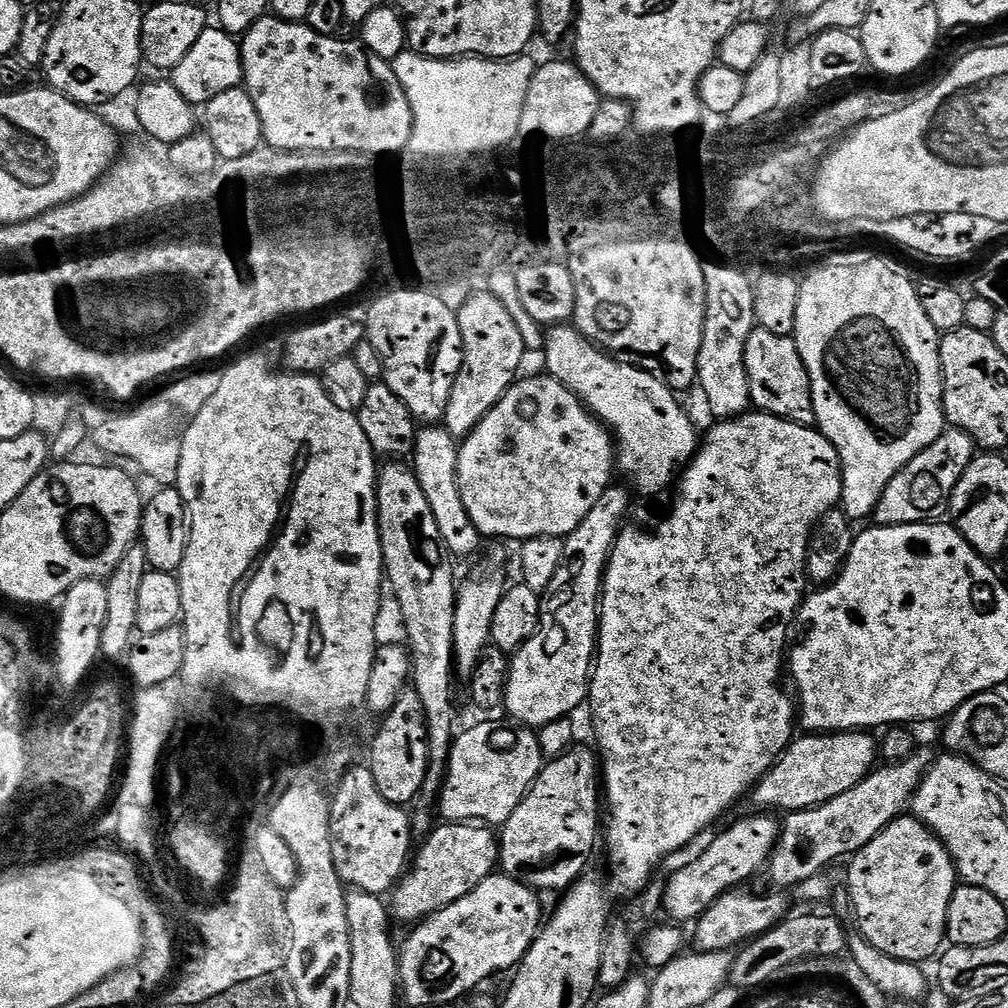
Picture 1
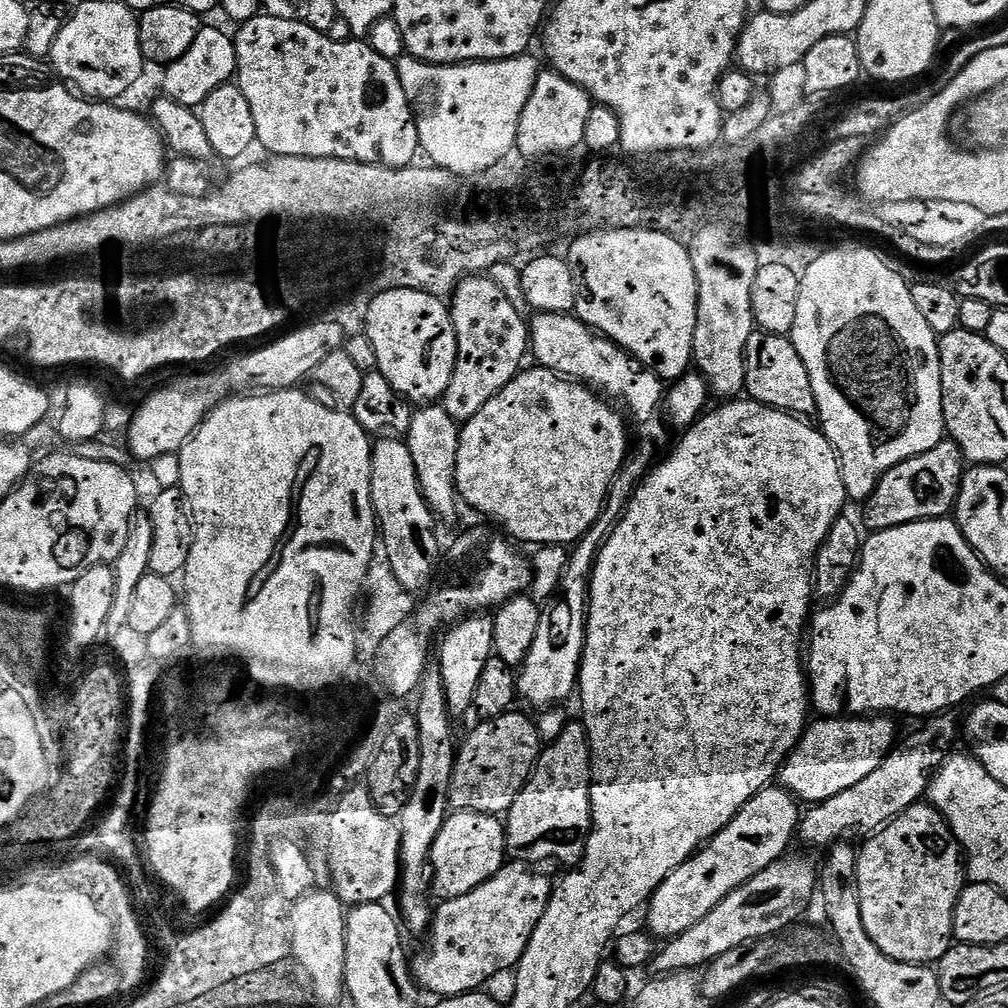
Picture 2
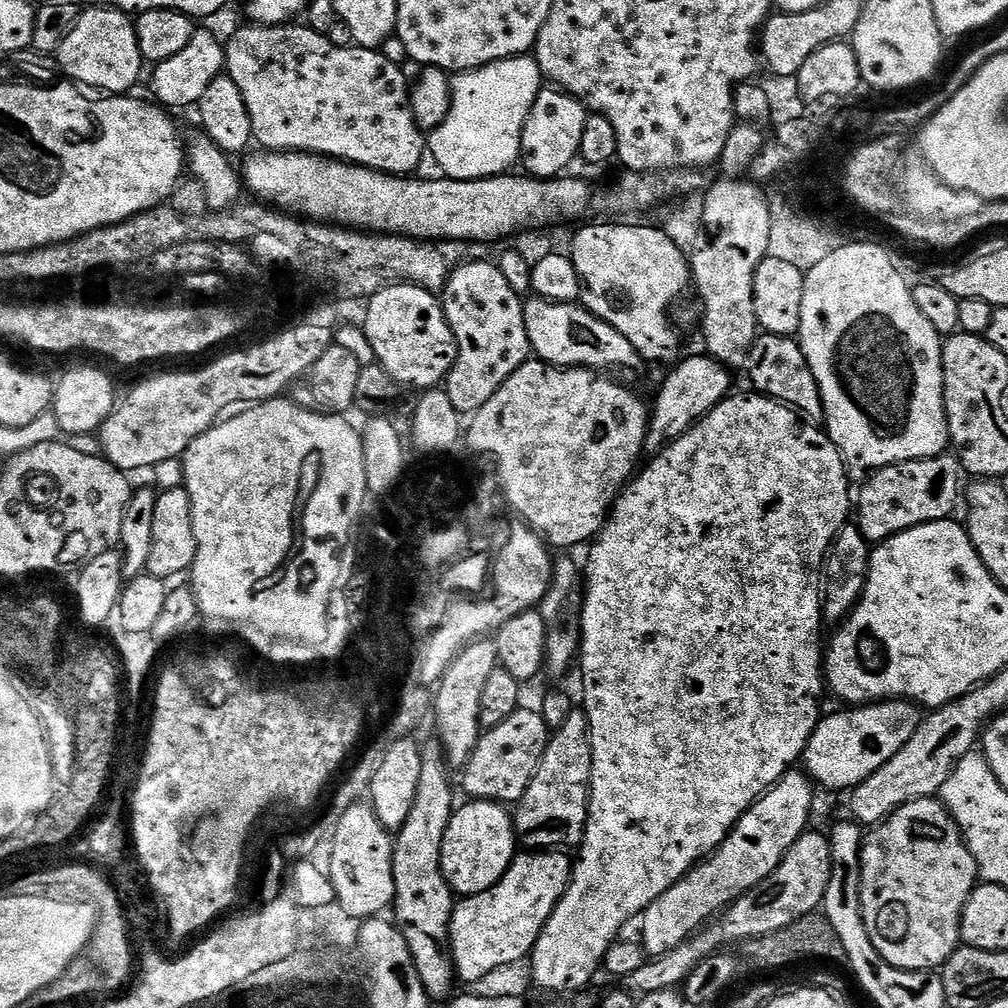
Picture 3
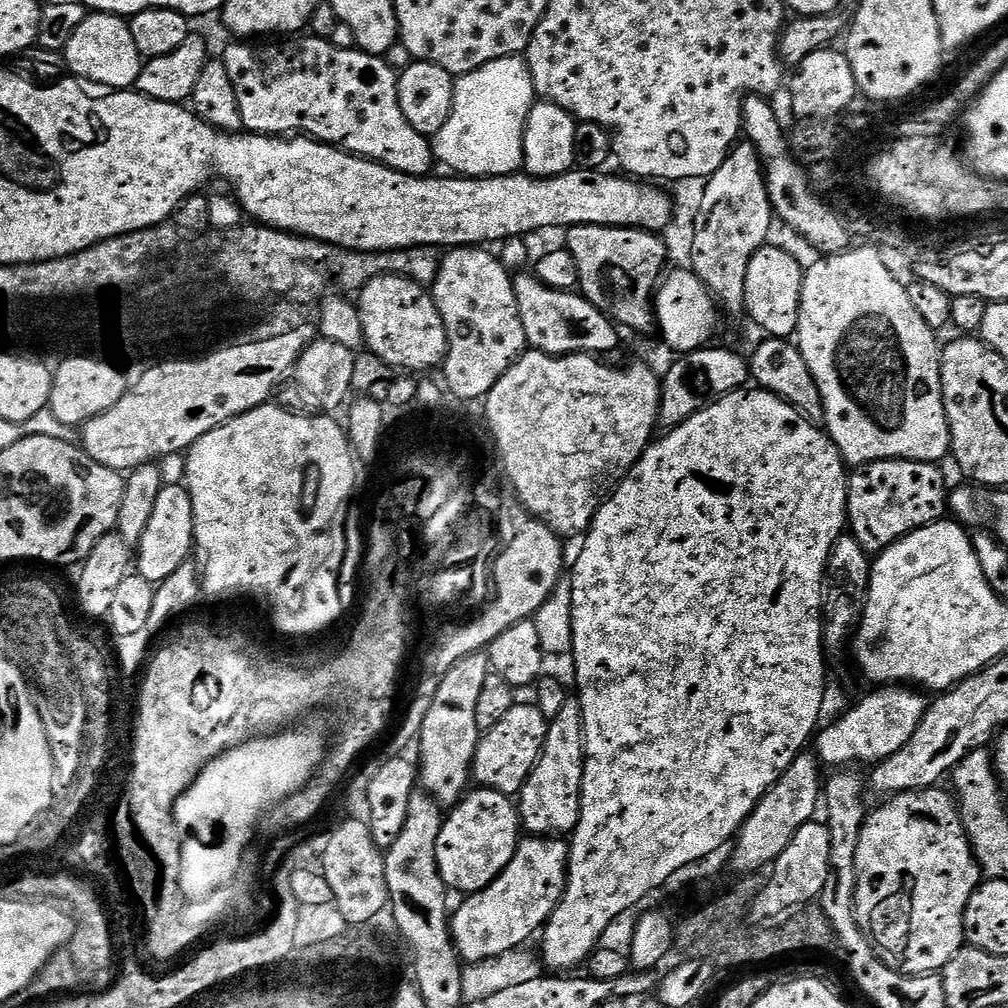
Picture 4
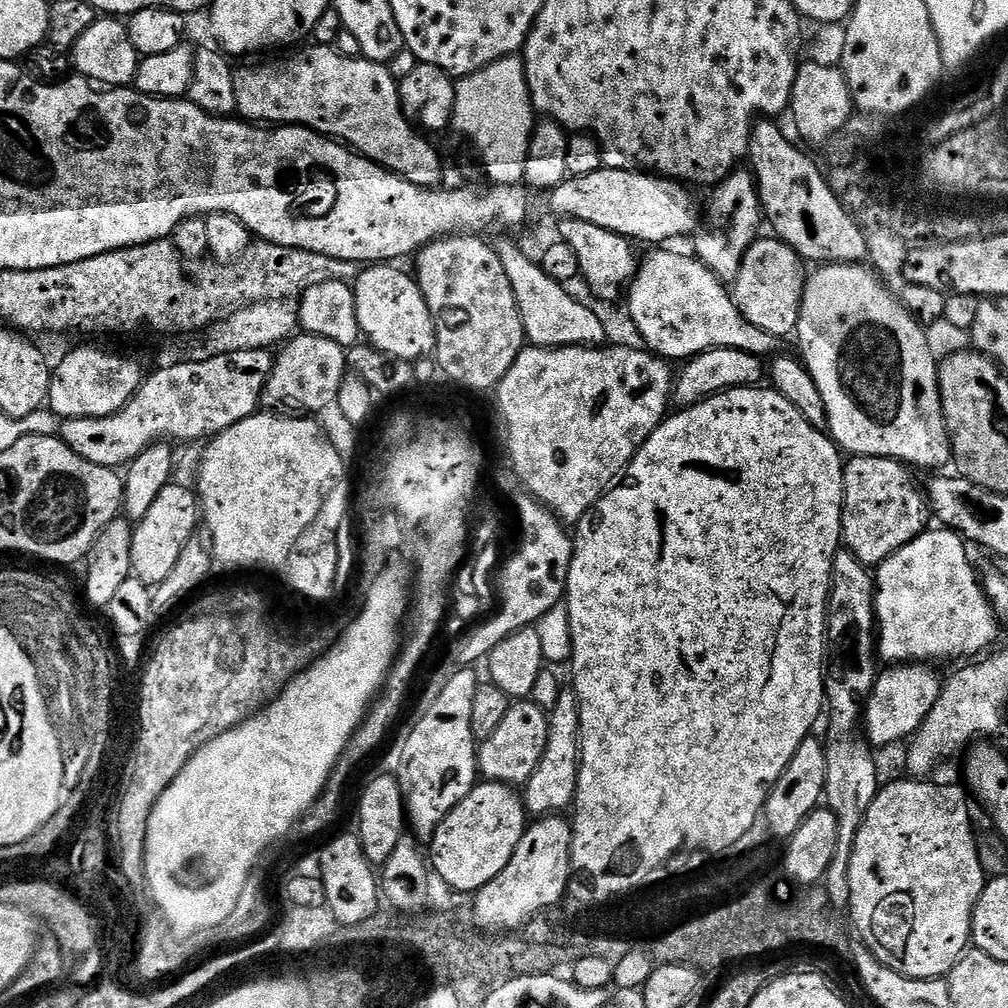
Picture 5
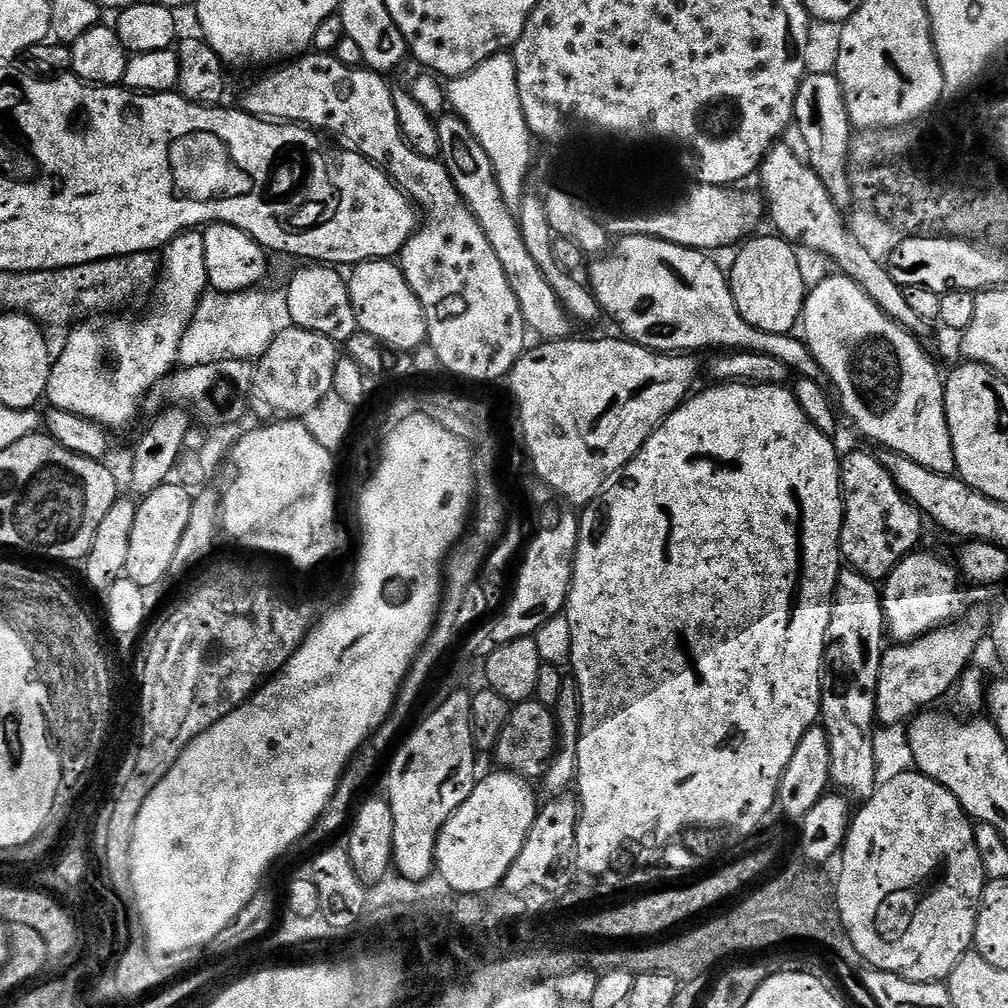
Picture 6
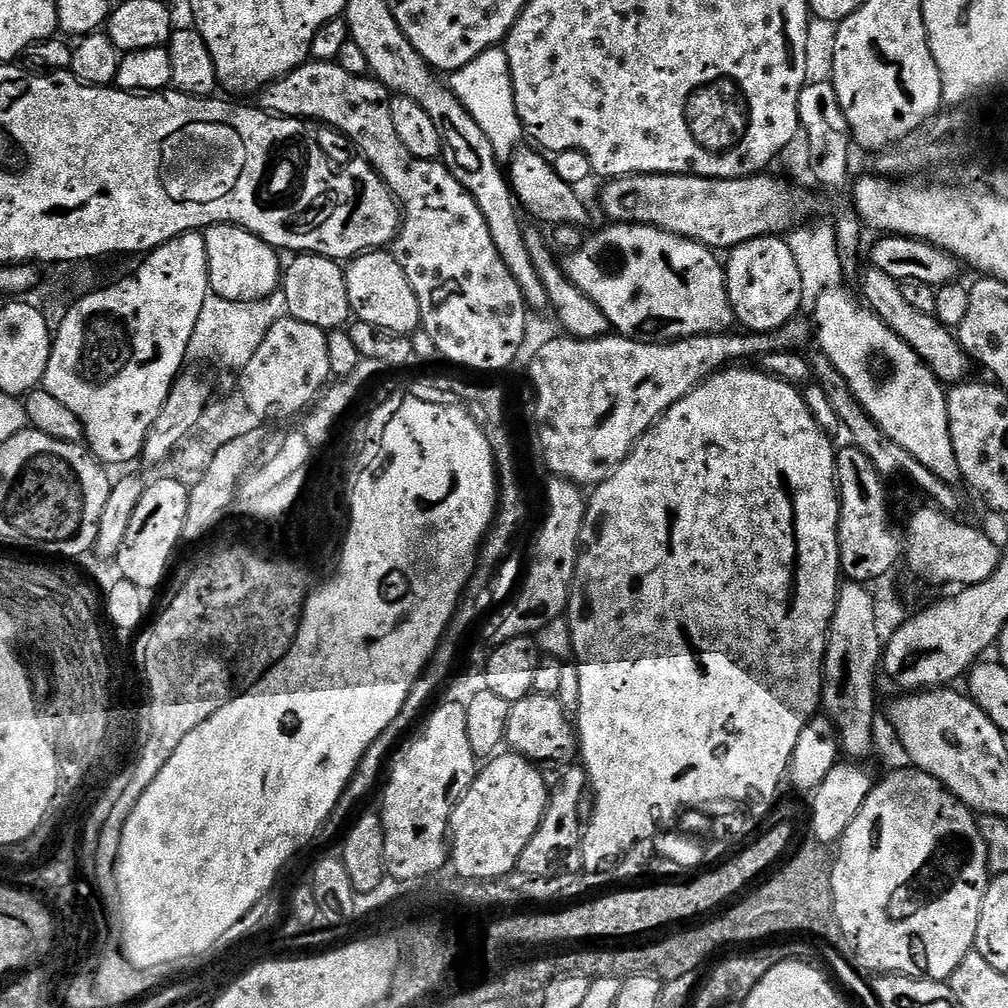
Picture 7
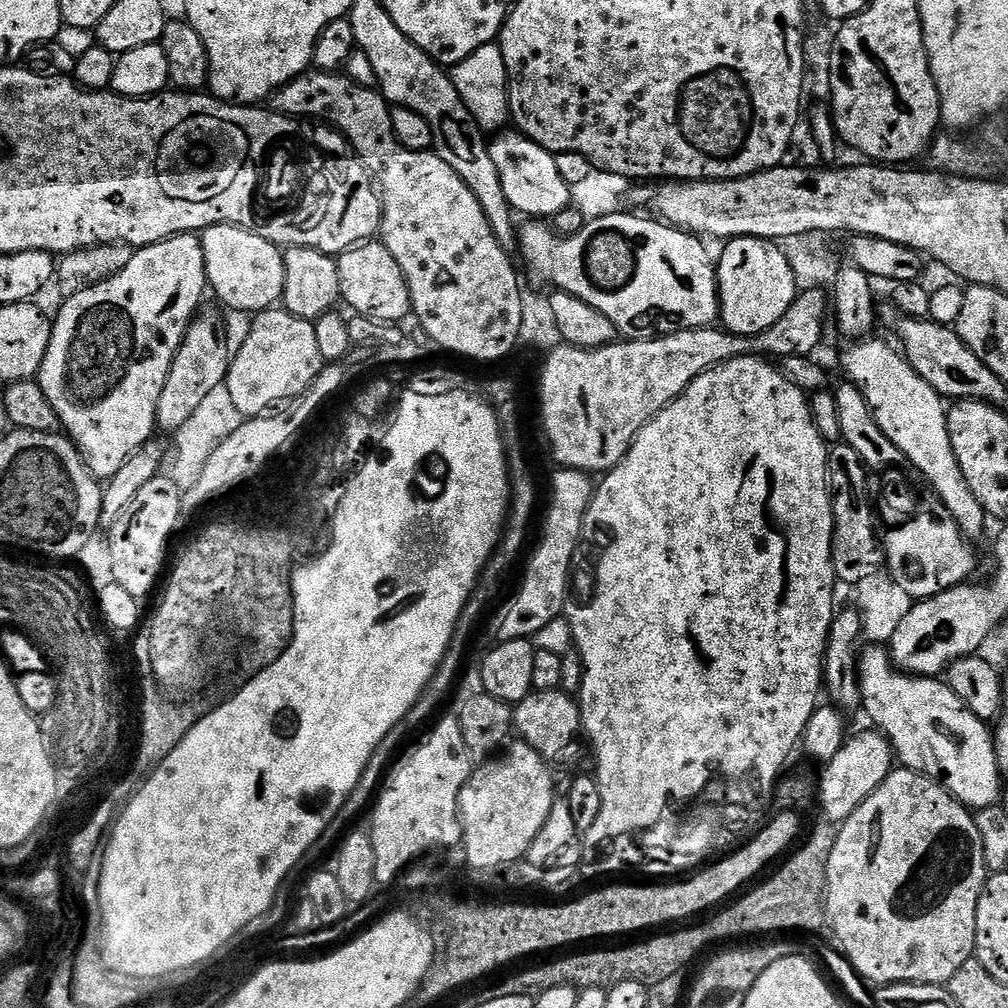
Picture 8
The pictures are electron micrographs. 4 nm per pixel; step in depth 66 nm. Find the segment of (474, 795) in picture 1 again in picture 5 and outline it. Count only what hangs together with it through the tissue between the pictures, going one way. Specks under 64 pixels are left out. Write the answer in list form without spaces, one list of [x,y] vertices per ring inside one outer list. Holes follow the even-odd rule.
[[[520,698],[506,710],[506,718],[490,738],[479,741],[478,772],[485,781],[509,786],[523,786],[534,774],[548,741],[548,714],[530,698]]]

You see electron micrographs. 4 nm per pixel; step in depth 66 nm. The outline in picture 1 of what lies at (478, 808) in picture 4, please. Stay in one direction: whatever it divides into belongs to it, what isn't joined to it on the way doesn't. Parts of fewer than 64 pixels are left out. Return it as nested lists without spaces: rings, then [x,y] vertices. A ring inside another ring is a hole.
[[[444,822],[441,825],[441,828],[436,826],[431,829],[430,835],[427,837],[429,840],[421,846],[420,853],[418,853],[419,848],[415,853],[410,871],[391,893],[390,908],[395,919],[397,916],[400,920],[419,922],[430,917],[436,912],[442,911],[446,906],[458,902],[458,898],[470,894],[470,890],[477,888],[484,879],[497,871],[500,859],[500,841],[497,833],[491,827],[477,826],[472,822]]]

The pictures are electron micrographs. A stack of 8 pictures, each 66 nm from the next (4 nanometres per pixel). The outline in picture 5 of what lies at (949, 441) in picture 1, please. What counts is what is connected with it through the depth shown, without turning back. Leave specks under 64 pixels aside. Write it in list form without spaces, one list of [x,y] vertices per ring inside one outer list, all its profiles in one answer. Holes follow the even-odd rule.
[[[853,456],[844,465],[844,505],[842,506],[842,544],[847,551],[858,558],[858,562],[869,566],[878,566],[890,558],[902,546],[906,546],[923,532],[929,531],[930,505],[927,495],[923,491],[912,492],[908,496],[908,508],[904,505],[904,496],[900,487],[907,478],[909,469],[899,460],[892,460],[889,456]]]

